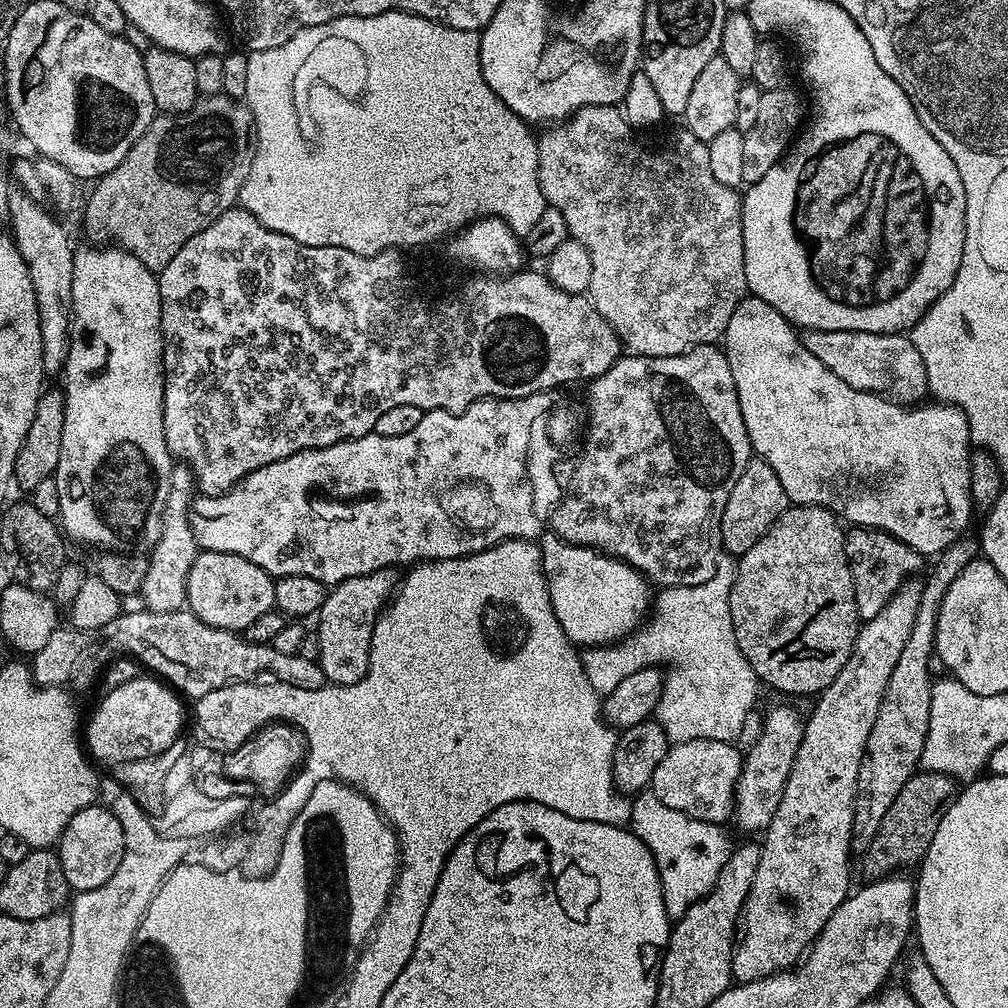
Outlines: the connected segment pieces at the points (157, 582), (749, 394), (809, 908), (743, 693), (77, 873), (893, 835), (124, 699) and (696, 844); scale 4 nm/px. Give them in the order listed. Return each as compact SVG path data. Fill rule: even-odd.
M180 462L172 469L172 485L166 498L164 514L160 517L160 527L152 553L148 556L148 564L143 565L144 581L139 595L144 596L143 607L150 612L178 612L185 607L187 594L186 582L190 574L190 566L198 551L196 535L188 521L188 510L192 506L194 493L198 484L193 477L191 468ZM193 491L193 492L192 492ZM156 544L156 545L155 545Z
M749 295L740 301L740 305L730 314L730 326L726 326L722 337L722 351L724 357L730 362L730 370L734 374L734 386L738 390L738 402L742 406L742 418L746 422L748 437L752 443L755 455L762 457L770 466L774 466L774 474L782 482L782 490L786 490L789 501L793 505L818 504L821 508L835 509L837 513L849 525L858 528L876 528L891 536L897 536L906 546L919 552L921 557L932 558L944 551L949 544L957 539L958 534L972 520L974 505L972 495L968 493L967 487L961 482L968 479L968 466L970 463L967 455L963 456L964 440L966 444L966 425L964 423L964 412L955 404L947 402L920 402L915 406L897 404L895 400L876 395L875 392L863 392L857 388L846 386L838 374L826 370L810 350L806 350L803 339L798 335L797 329L788 323L788 319L774 306L759 300L757 296Z
M919 579L905 580L890 602L886 602L886 606L874 614L874 618L861 623L860 633L856 635L854 650L846 666L842 666L838 678L834 678L834 682L830 682L830 686L815 697L816 705L804 720L804 737L798 746L794 766L786 778L782 802L778 802L778 810L774 810L774 818L763 833L758 874L754 874L750 894L744 903L742 935L732 953L732 979L736 984L760 980L775 972L787 972L799 964L820 936L826 922L830 922L834 910L838 910L838 906L842 906L850 894L848 851L854 841L852 823L858 770L862 766L866 738L870 738L870 730L874 730L874 718L878 718L878 706L882 706L890 674L894 674L894 666L898 666L898 657L910 639L910 630L914 630L918 606L922 602L921 587Z
M721 555L714 575L706 578L706 582L698 582L698 586L678 586L657 591L660 593L657 596L655 593L650 615L631 636L615 644L589 647L583 653L586 678L590 678L590 686L601 694L614 690L618 682L623 682L625 678L630 678L630 674L643 668L664 664L672 667L667 669L664 689L654 713L656 723L662 726L672 744L691 740L735 741L735 736L743 730L752 712L758 681L750 662L746 662L742 650L738 650L738 638L734 638L734 622L730 618L730 590L734 586L737 563L737 557Z
M100 802L88 804L70 818L58 841L58 855L73 893L98 890L98 886L106 886L106 882L114 878L124 853L124 826L125 821L119 820L110 809L103 808Z
M923 770L917 771L915 776L911 776L906 782L906 786L902 786L902 790L898 794L898 798L894 798L894 802L890 802L890 810L886 810L886 818L882 818L882 826L878 826L878 830L872 835L871 840L867 841L866 848L868 848L868 853L864 856L864 872L868 875L868 878L879 878L881 876L890 876L899 873L901 870L908 870L904 868L915 869L917 865L923 861L924 855L930 850L930 842L934 842L934 834L938 830L940 825L940 819L944 816L944 811L948 809L950 801L953 799L954 791L952 792L952 787L954 787L954 781L952 777L946 774L938 774L937 772L925 772Z
M142 674L134 678L134 682L125 682L123 686L118 686L118 690L110 690L99 698L100 705L97 706L88 728L86 724L86 748L93 757L96 755L98 759L105 760L105 765L111 766L127 760L150 759L162 754L172 743L181 739L180 727L184 724L181 697L165 681Z
M645 790L632 800L630 828L656 859L669 917L679 918L686 914L689 906L712 891L730 851L728 836L723 832L723 827L690 818L666 806L666 802L662 802L652 791Z

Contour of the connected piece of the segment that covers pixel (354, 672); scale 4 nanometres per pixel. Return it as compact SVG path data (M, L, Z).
M383 568L370 574L362 574L358 578L346 578L342 583L335 585L324 599L318 613L320 625L315 625L314 631L321 640L321 654L318 663L324 672L324 679L329 685L333 684L357 684L368 672L370 666L370 646L376 619L380 613L388 607L394 593L398 588L397 573L390 568Z

